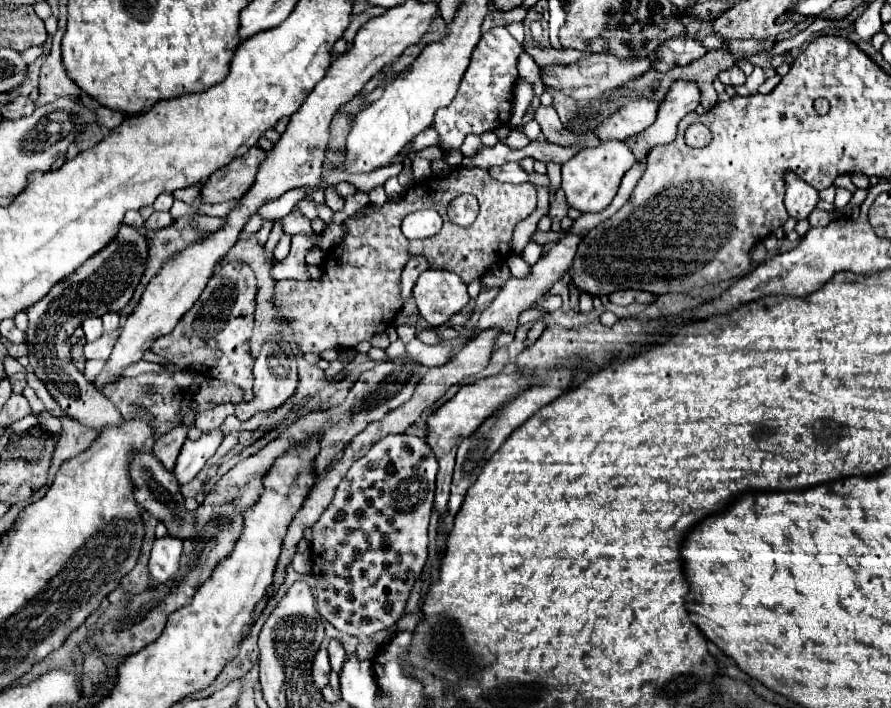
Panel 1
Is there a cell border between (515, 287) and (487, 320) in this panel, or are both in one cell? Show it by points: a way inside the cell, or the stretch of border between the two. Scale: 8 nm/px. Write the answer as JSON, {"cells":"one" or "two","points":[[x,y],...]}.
{"cells":"one","points":[[508,308]]}

